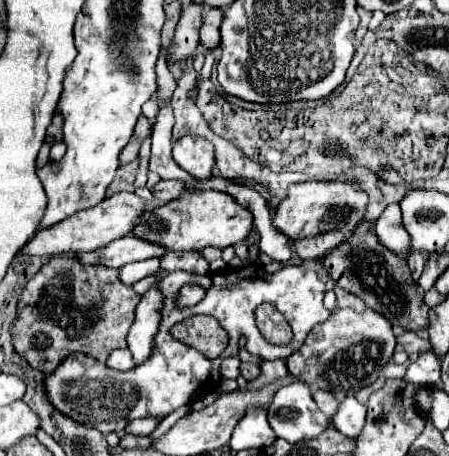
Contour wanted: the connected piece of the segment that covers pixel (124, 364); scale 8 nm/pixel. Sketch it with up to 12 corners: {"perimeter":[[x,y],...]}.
{"perimeter":[[116,350],[106,362],[114,370],[132,370],[130,350]]}

